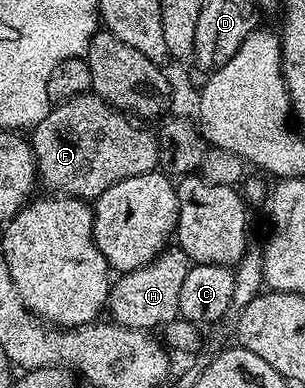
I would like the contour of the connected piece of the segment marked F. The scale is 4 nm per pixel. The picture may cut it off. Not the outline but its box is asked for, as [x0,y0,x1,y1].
[30,94,160,202]

